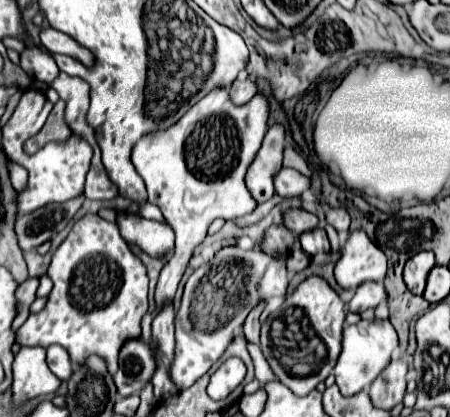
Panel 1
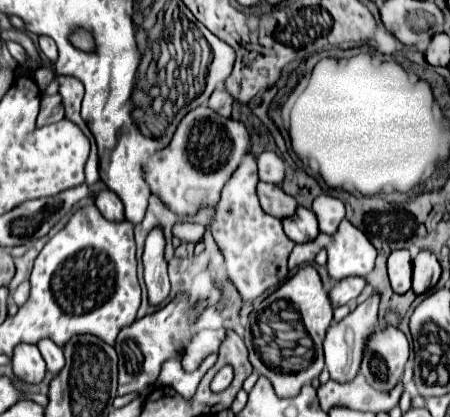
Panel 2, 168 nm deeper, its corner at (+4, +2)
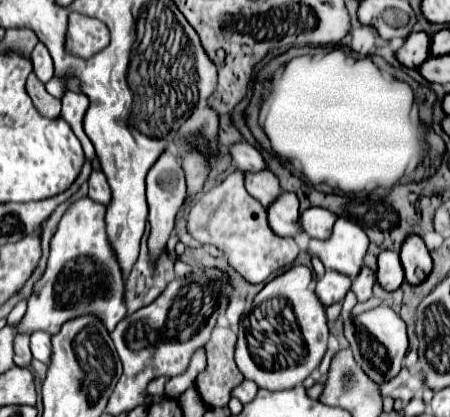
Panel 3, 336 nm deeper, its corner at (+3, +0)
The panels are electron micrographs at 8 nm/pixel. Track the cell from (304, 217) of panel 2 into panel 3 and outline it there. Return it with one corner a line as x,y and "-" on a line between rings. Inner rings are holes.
283,193
269,209
269,225
279,237
295,237
301,233
299,199
293,193

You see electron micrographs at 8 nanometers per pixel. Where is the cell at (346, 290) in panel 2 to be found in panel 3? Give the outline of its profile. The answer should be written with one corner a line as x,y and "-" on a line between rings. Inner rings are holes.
327,271
319,281
317,281
317,297
325,307
339,303
345,299
345,295
351,291
351,277
341,275
337,271

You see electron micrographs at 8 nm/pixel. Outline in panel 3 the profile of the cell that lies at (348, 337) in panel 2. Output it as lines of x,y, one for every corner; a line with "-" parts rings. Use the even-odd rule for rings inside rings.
363,267
361,273
353,279
351,291
357,295
359,303
363,303
363,301
367,301
367,299
373,297
373,285
375,285
375,275
373,275
373,271
371,271
369,267

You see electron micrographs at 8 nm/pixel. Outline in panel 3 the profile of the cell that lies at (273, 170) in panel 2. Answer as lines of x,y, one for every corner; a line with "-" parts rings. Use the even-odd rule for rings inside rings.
237,143
231,147
231,157
233,161
237,161
239,169
241,171
261,171
261,169
269,169
265,159
263,159
263,153
249,145
249,143

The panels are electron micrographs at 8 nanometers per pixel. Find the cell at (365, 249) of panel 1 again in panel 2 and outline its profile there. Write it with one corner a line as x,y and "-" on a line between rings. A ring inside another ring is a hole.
342,219
338,231
334,235
324,235
320,233
314,241
305,244
296,244
292,257
290,257
290,269
314,262
316,255
321,249
328,251
328,271
330,277
334,281
340,281
342,277
350,277
350,275
358,275
358,277
366,277
372,269
374,269
374,259
376,259
376,249
374,245
368,241
368,237
356,229
348,219

